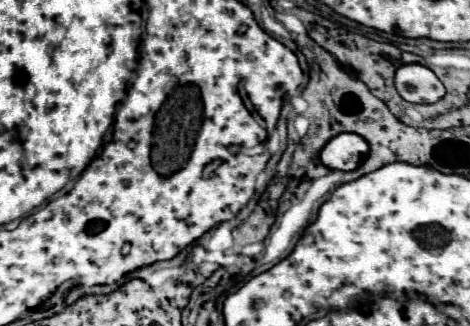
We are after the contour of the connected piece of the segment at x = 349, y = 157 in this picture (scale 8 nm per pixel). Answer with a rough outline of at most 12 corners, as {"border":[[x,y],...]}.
{"border":[[338,134],[320,152],[324,166],[354,170],[368,158],[358,134]]}

